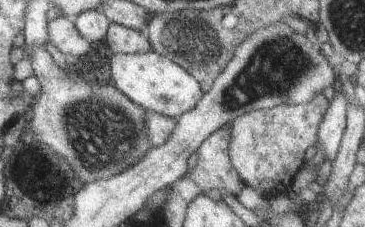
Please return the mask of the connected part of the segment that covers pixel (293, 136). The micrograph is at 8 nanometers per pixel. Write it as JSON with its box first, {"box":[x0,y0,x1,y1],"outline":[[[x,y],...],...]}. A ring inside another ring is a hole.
{"box":[228,92,329,198],"outline":[[[323,92],[306,104],[282,104],[272,109],[254,110],[236,118],[230,127],[228,154],[240,179],[263,196],[297,198],[292,190],[295,174],[303,166],[306,150],[315,147],[320,122],[329,101]]]}

